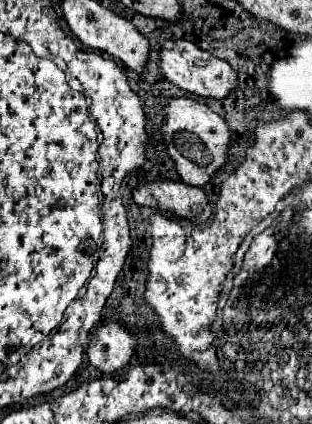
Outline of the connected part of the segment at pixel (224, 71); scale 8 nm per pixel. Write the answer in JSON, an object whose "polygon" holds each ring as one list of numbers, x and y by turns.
{"polygon":[[170,39,162,51,160,51,160,67,164,77,178,85,180,89,198,95,198,97,212,97,212,99,224,99,238,87,238,73,222,59,198,49,194,43,184,39]]}

